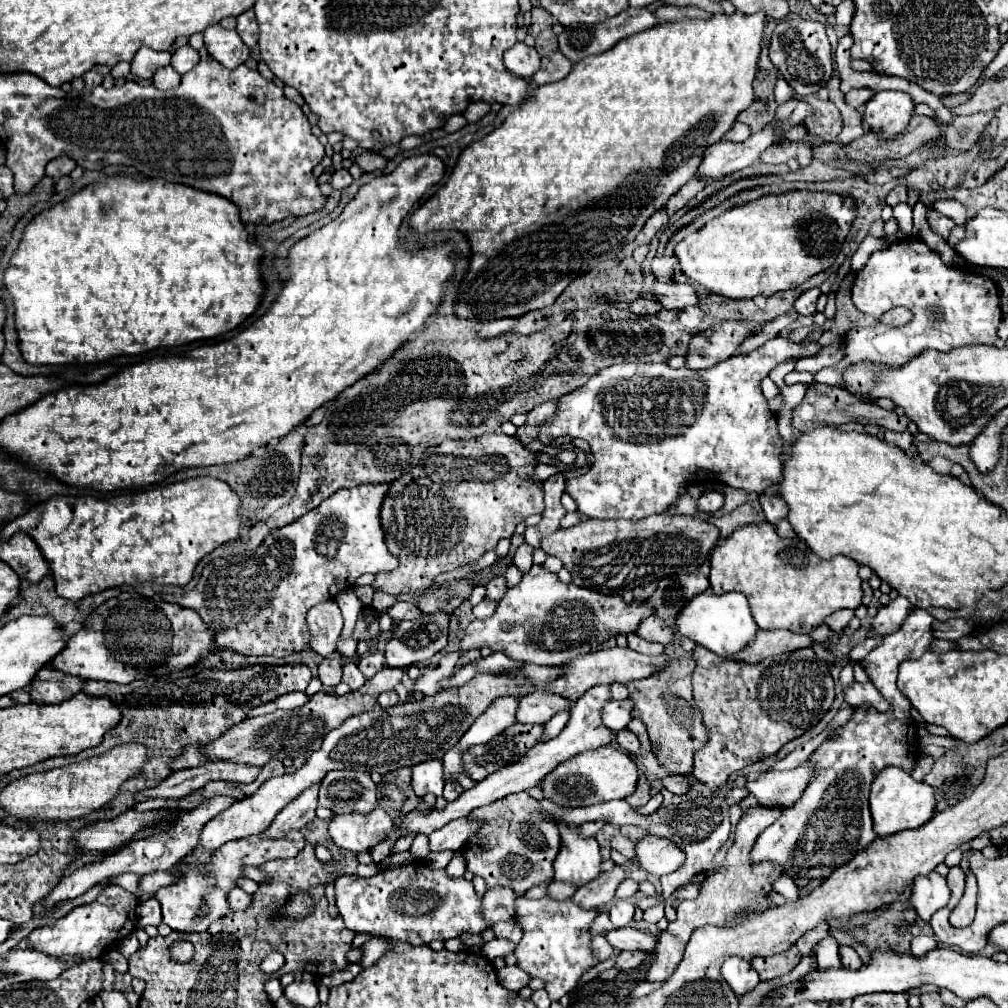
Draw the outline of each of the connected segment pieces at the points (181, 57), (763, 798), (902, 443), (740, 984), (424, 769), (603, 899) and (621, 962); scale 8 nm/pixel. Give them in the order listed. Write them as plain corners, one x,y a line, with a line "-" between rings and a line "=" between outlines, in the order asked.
185,45
185,47
179,47
173,57
171,57
171,67
177,71
177,73
187,73
191,71
195,65
199,63
199,53
191,47
191,45
=
803,763
791,771
763,771
763,773
749,773
747,775
747,789
757,797
761,805
767,807
789,807
795,803
803,789
809,783
813,773
811,763
=
885,431
885,441
897,445
901,451
907,451
913,445
913,435
909,431
=
731,957
723,963
721,973
725,977
725,981
731,985
731,989
735,991
735,995
745,995
747,991
755,989
759,983
759,975
757,971
751,967
749,961
739,959
739,957
=
427,761
411,767
411,787
417,797
433,793
441,797
443,793
443,765
441,761
=
615,865
609,871
603,871
595,883
589,883
587,887
581,887
575,895
573,901
577,901
583,907
605,907
607,903
613,901
617,887
625,881
625,867
=
623,951
615,959
615,967
619,971
629,971
629,969
637,967
643,959
645,959
645,953
643,951

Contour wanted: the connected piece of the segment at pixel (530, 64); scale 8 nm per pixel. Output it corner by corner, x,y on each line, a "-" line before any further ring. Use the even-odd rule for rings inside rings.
515,43
509,51
505,51
505,67
509,67
515,77
533,77
539,71
539,63
539,53
533,47
527,47
525,43

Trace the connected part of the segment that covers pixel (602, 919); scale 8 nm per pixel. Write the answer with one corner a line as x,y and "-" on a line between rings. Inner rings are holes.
601,913
597,919
595,919
595,923
593,923
593,933
595,935
607,935
607,931
613,931
615,927
613,927
613,923
611,923
611,919
609,919
609,913

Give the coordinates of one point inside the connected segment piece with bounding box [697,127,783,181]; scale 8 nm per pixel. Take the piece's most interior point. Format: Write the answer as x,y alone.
722,159

